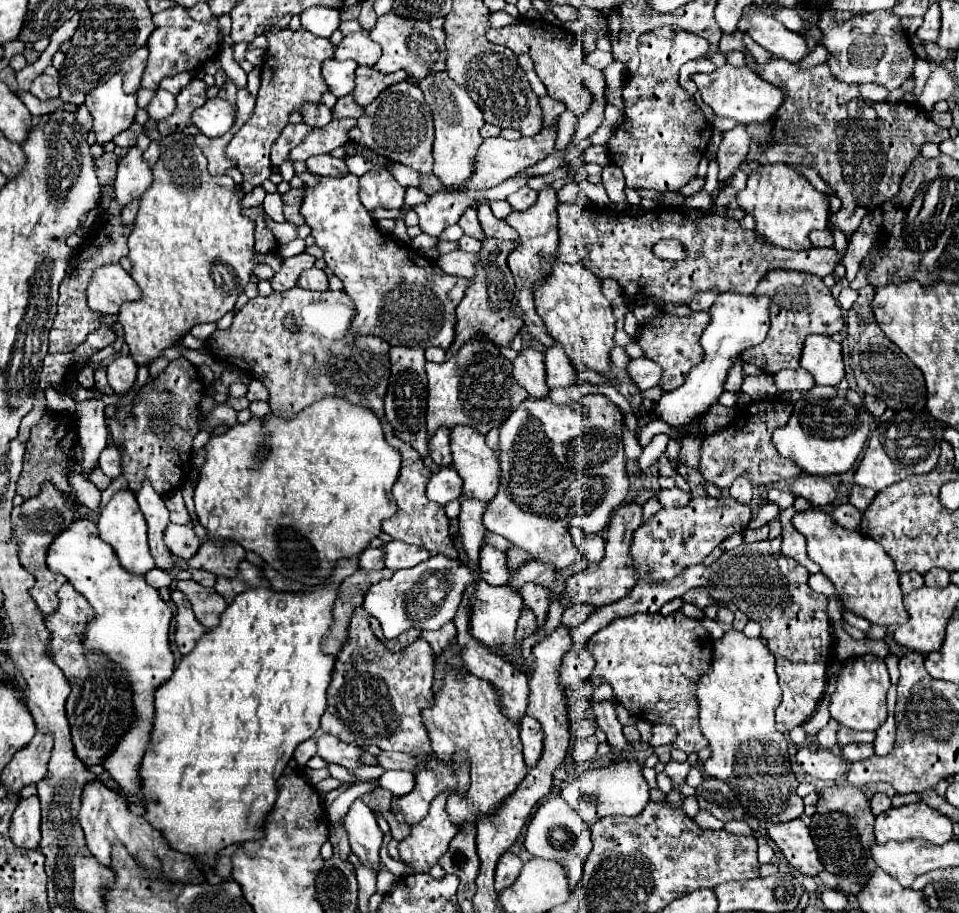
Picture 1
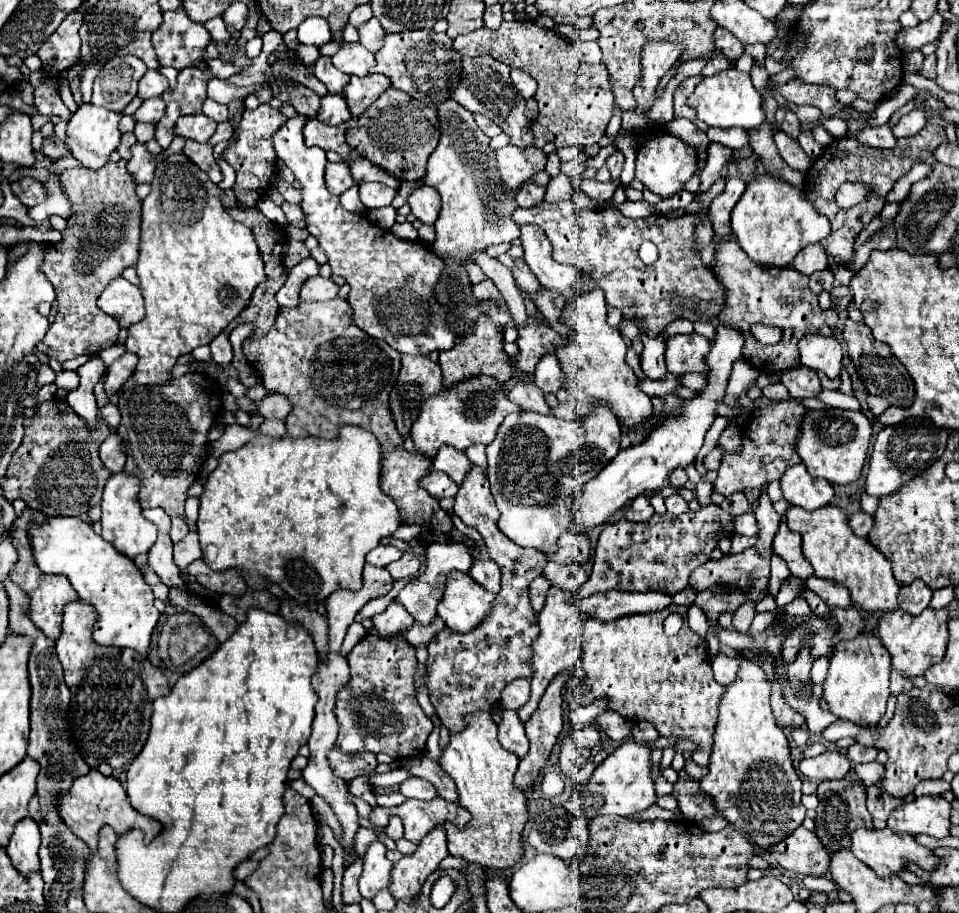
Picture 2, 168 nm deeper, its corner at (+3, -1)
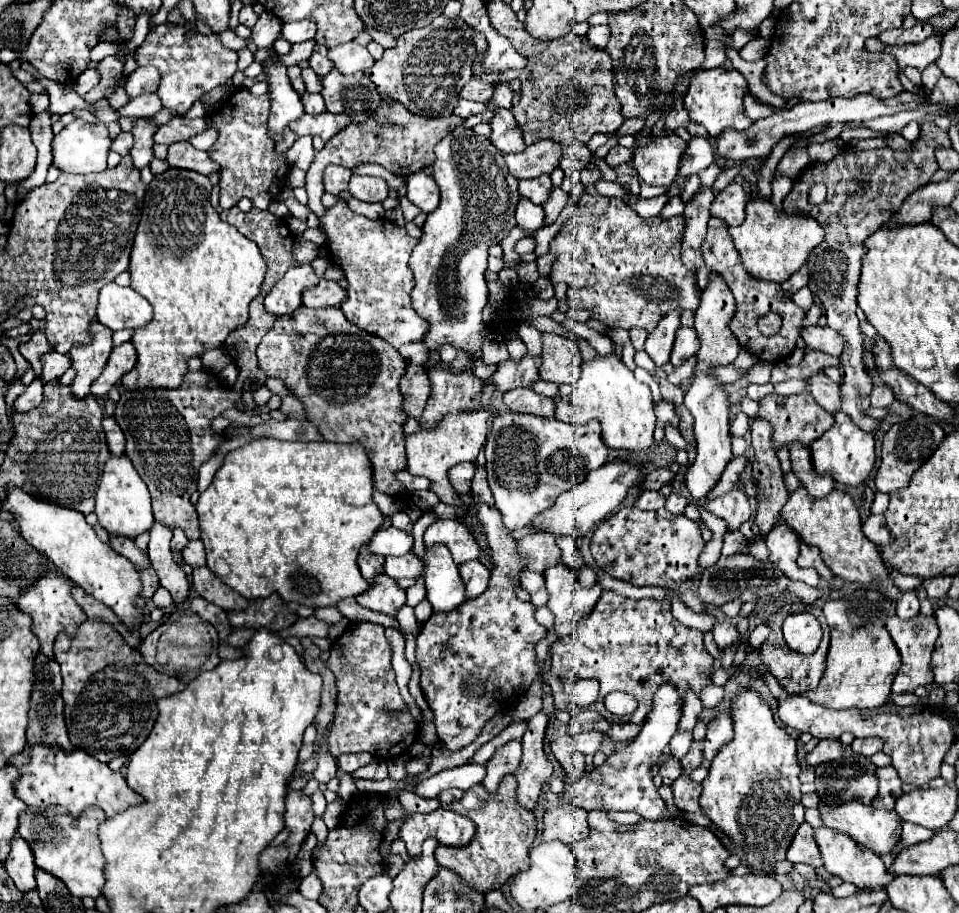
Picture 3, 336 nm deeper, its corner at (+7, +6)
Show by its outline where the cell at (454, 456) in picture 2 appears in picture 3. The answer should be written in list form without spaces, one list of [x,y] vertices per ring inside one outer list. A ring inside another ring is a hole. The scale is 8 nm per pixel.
[[[462,463],[450,469],[450,481],[458,493],[470,493],[472,477],[474,477],[474,463]]]

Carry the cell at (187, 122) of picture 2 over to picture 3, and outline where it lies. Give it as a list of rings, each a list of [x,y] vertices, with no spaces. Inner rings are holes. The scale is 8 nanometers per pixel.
[[[178,115],[156,131],[154,141],[172,145],[172,143],[178,143],[178,141],[188,141],[190,137],[194,137],[202,131],[206,131],[206,121],[204,119],[186,119],[182,115]]]

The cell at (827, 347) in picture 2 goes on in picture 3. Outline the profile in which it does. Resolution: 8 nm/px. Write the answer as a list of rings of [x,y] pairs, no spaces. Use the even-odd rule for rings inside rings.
[[[820,325],[808,327],[802,331],[802,337],[810,349],[818,349],[818,351],[830,353],[834,357],[840,357],[842,349],[844,349],[844,337],[828,325],[826,327],[820,327]]]

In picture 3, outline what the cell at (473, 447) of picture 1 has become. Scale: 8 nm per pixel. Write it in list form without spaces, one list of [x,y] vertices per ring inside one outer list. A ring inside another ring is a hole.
[[[480,505],[476,515],[486,529],[494,553],[496,567],[490,585],[480,597],[464,601],[450,613],[432,613],[416,637],[416,661],[422,671],[420,687],[434,713],[438,739],[450,751],[470,745],[482,733],[488,719],[498,713],[498,707],[524,697],[540,675],[536,643],[546,637],[546,627],[534,619],[536,607],[518,601],[514,595],[510,571],[520,571],[524,557],[520,557],[516,541],[502,525],[502,515],[490,505]]]

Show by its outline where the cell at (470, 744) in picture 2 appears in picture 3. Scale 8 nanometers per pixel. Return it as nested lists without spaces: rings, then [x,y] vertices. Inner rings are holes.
[[[504,777],[502,785],[498,787],[496,795],[486,793],[482,785],[474,785],[462,797],[462,801],[451,804],[441,804],[442,809],[451,810],[474,821],[476,835],[474,841],[462,849],[450,849],[440,845],[436,849],[436,861],[440,867],[454,871],[460,879],[464,889],[478,891],[486,895],[492,889],[500,889],[512,875],[530,869],[528,851],[536,837],[536,817],[532,811],[522,809],[516,799],[516,781],[514,777]]]

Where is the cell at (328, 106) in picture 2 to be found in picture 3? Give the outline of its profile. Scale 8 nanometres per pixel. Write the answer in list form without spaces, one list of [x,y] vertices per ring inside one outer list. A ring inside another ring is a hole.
[[[304,93],[304,95],[302,95],[302,103],[304,103],[304,111],[306,111],[306,113],[318,115],[318,113],[326,111],[326,109],[324,109],[324,99],[322,99],[320,93]]]

